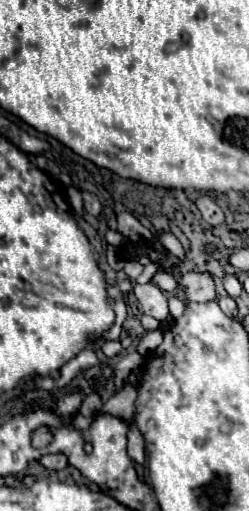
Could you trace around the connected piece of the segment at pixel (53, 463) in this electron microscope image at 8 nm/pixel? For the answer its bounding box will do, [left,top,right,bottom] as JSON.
[38,454,69,471]

